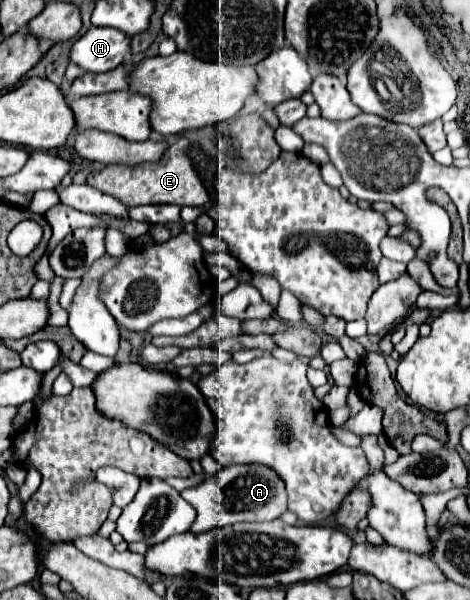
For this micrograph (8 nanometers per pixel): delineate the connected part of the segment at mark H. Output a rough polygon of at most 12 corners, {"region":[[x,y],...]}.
{"region":[[90,27],[70,49],[88,73],[124,61],[130,39],[112,27]]}

